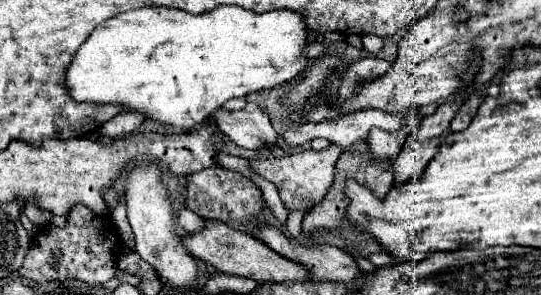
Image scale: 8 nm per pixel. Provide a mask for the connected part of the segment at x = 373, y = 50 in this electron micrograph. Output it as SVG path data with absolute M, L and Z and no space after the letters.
M365 35L365 37L363 37L363 47L365 47L371 55L377 55L377 53L383 49L383 39L381 39L381 37L375 37L375 35Z

